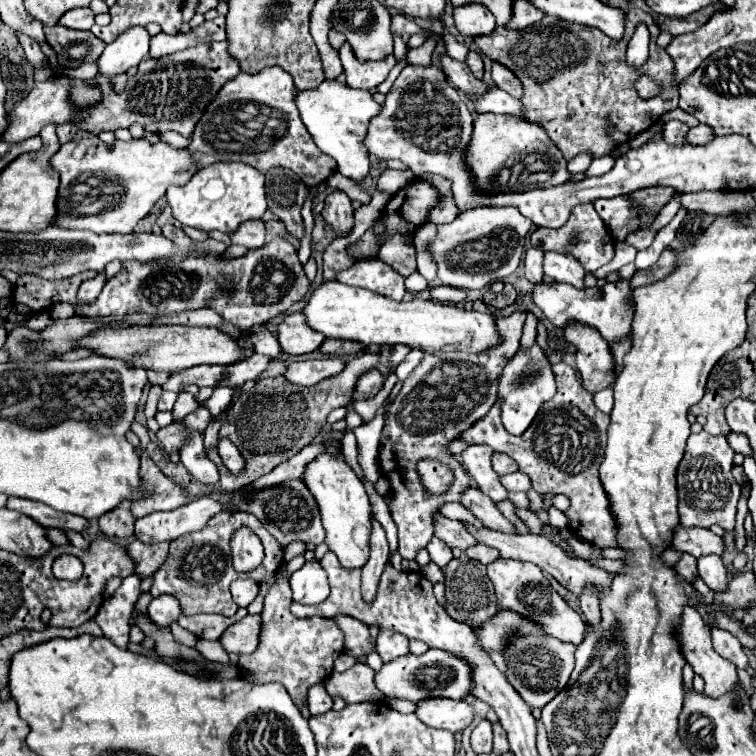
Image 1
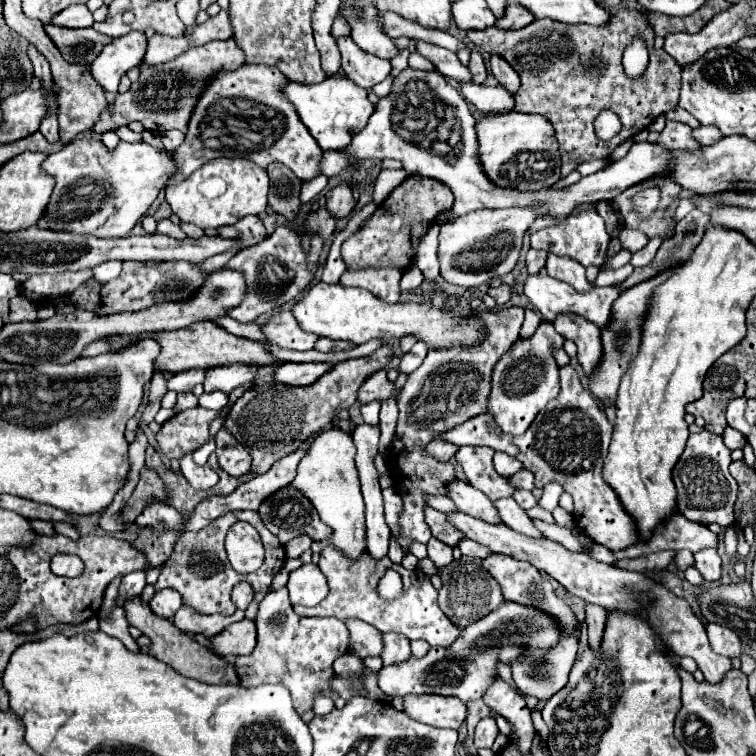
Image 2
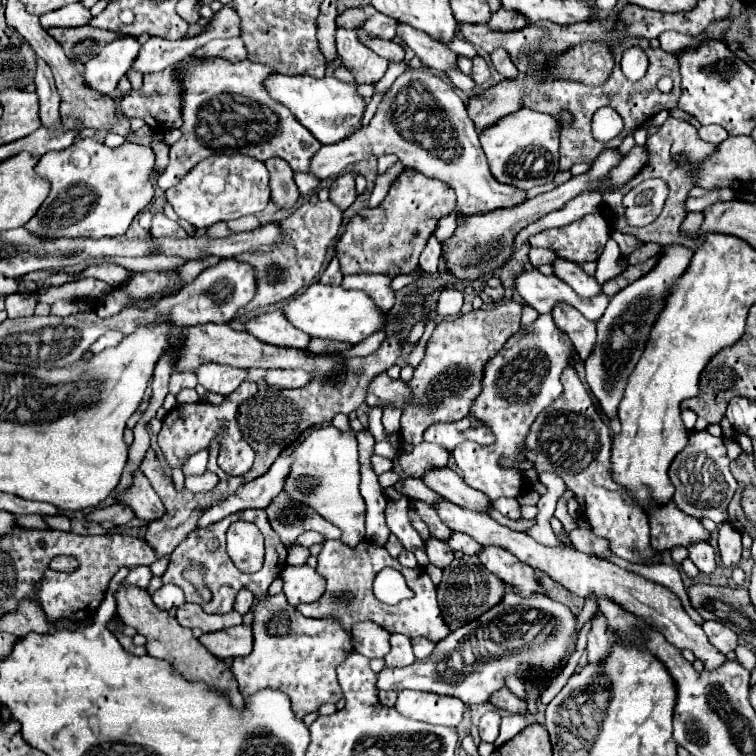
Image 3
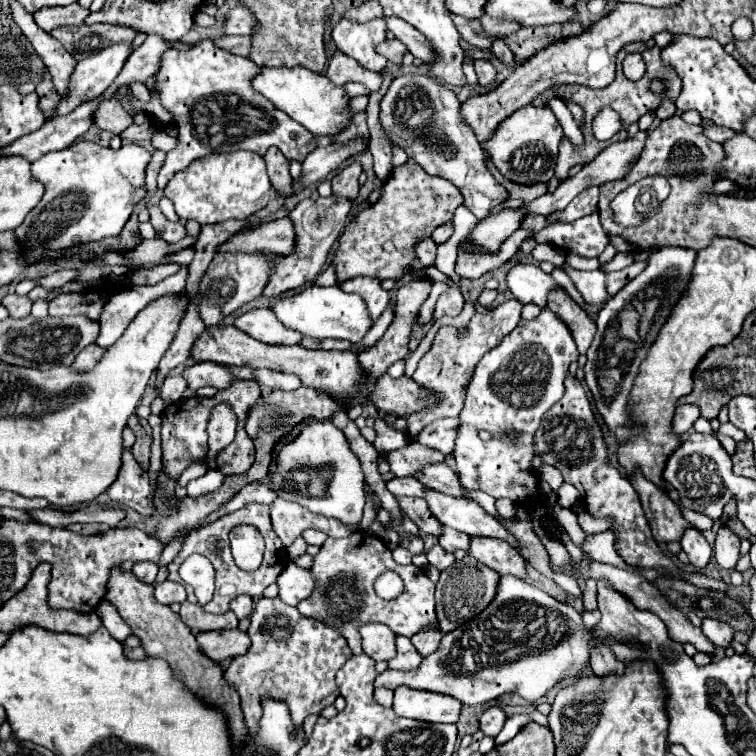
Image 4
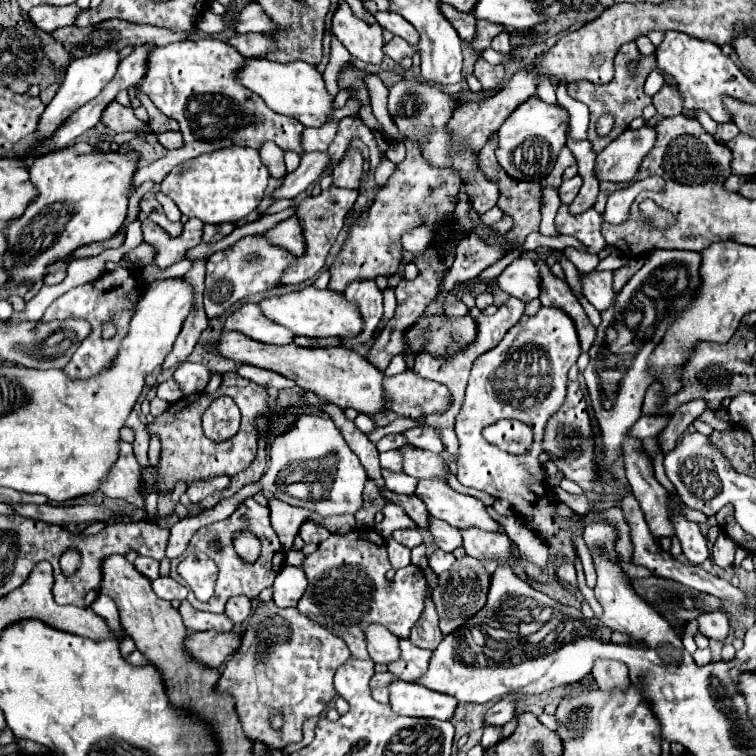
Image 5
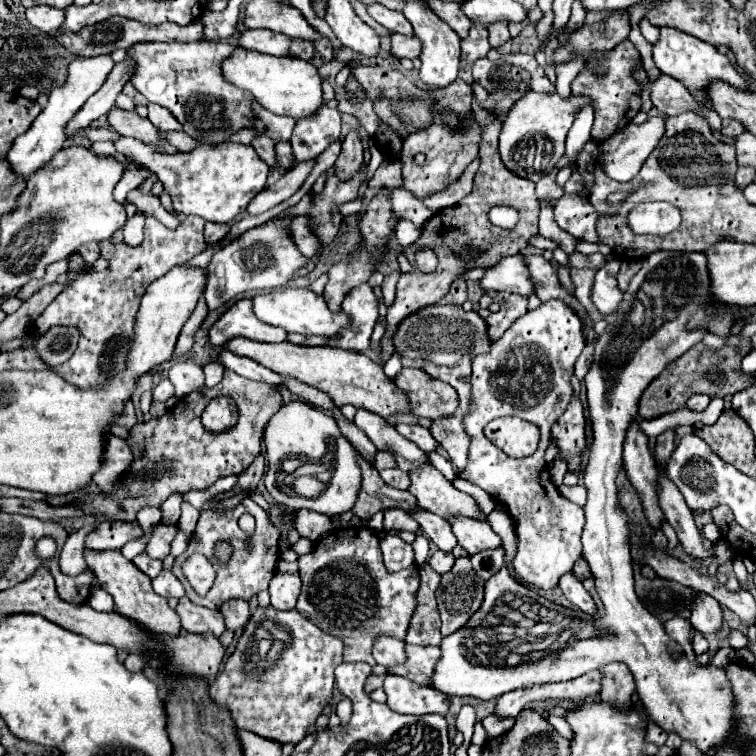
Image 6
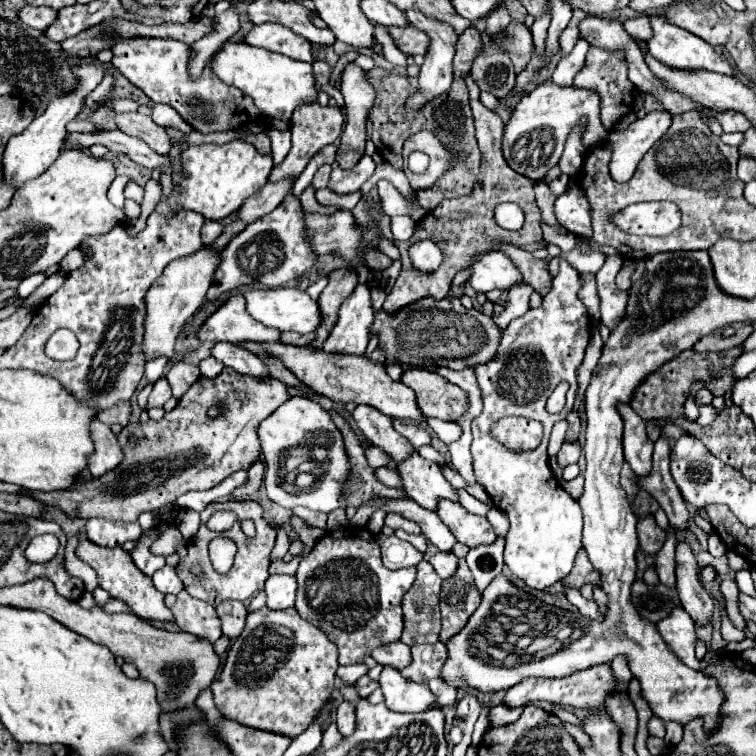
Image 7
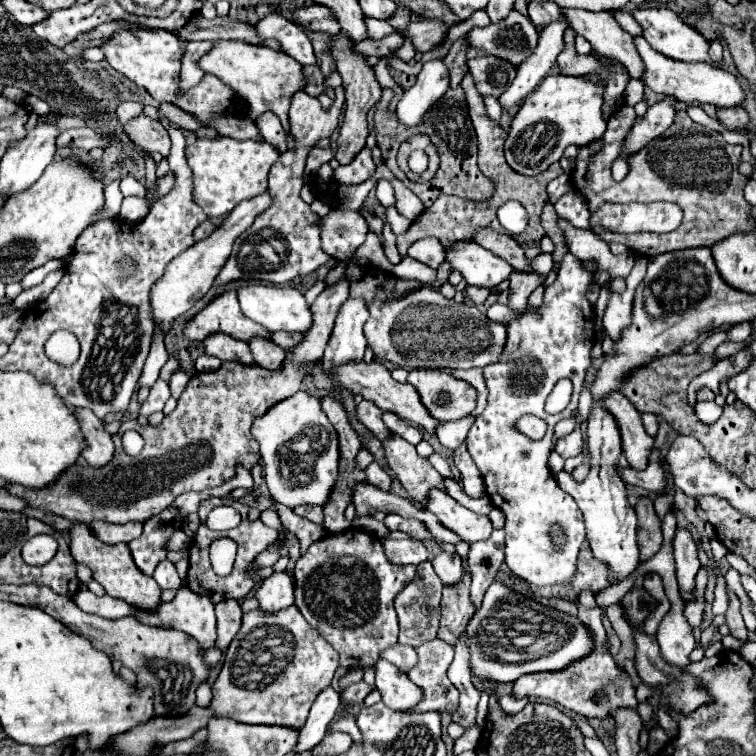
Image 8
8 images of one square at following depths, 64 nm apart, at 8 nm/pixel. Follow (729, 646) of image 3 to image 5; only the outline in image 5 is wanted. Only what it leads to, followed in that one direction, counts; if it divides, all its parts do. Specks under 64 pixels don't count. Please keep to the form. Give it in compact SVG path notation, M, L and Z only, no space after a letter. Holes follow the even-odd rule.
M706 612L698 616L698 630L710 640L726 640L730 624L724 612Z

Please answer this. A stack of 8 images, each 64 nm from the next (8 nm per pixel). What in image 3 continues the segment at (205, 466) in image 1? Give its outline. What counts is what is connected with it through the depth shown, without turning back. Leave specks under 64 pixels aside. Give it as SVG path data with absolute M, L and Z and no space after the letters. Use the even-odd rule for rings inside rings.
M206 470L200 476L186 476L186 488L192 492L208 492L218 484L218 476L210 470Z

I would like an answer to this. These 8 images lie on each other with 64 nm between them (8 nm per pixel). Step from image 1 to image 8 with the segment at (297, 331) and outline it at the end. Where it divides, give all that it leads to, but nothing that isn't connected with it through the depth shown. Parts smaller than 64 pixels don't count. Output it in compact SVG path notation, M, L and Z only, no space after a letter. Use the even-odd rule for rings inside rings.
M230 290L218 298L214 298L194 320L190 320L184 328L184 336L188 340L204 340L204 336L210 334L228 334L236 340L252 340L256 336L270 340L270 332L266 328L260 328L260 324L248 320L240 304L236 300L236 292Z

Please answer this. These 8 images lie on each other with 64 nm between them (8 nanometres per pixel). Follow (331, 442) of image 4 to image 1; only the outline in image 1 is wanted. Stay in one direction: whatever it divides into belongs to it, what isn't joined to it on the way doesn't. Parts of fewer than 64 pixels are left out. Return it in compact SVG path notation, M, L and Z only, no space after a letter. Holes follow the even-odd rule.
M320 454L306 470L304 482L310 486L314 494L322 524L326 530L326 544L338 556L340 564L346 570L362 568L368 562L368 540L372 534L372 512L366 490L354 470L344 462L342 454Z

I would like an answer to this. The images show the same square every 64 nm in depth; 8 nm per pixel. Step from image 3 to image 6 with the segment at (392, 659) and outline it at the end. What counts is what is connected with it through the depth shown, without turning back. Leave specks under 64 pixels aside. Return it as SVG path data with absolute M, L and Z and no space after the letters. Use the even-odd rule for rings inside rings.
M406 644L406 662L388 668L388 672L400 672L400 676L408 680L418 680L418 684L430 684L430 676L438 658L440 648Z

